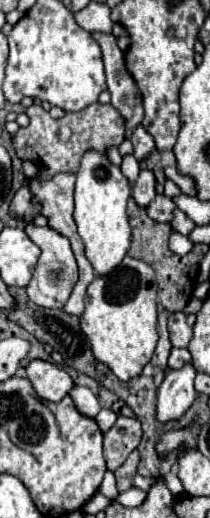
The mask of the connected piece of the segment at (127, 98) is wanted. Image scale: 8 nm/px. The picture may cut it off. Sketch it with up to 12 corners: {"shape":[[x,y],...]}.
{"shape":[[92,32],[102,48],[112,106],[126,136],[144,118],[140,90],[114,34]]}

